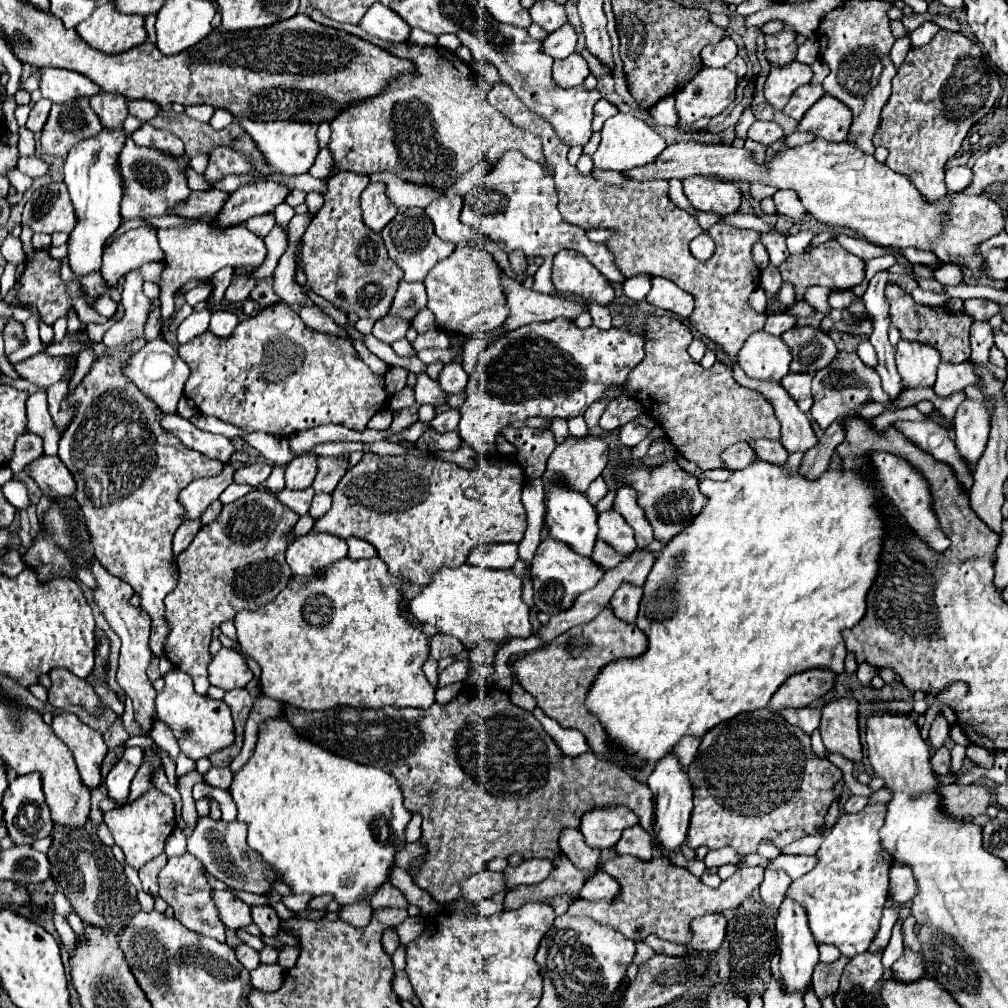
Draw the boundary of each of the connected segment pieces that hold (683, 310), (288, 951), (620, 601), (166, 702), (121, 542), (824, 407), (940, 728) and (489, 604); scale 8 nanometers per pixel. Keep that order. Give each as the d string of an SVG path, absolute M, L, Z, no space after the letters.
M653 278L651 280L651 290L645 296L645 300L651 306L669 310L669 312L673 312L677 316L683 316L683 318L687 318L693 310L691 294L679 290L673 282L669 282L665 278Z
M285 946L285 948L279 950L279 964L283 968L293 968L297 958L299 958L299 950L293 948L293 946Z
M623 584L611 598L611 610L615 612L619 620L627 624L635 624L641 596L643 596L643 588L633 586L633 584Z
M177 668L165 674L163 680L165 688L155 698L155 710L161 722L165 722L175 734L175 740L183 754L187 754L193 760L199 760L221 748L227 748L235 740L231 710L223 700L211 700L209 696L197 694L193 690L191 676L187 676L187 672L181 672Z
M145 336L135 338L129 344L109 348L103 360L93 362L89 374L67 398L75 416L61 432L59 458L77 482L75 500L85 514L95 558L141 596L141 608L151 616L149 646L155 656L161 656L169 634L163 598L179 580L171 566L171 540L183 524L179 520L183 516L179 492L195 478L215 476L223 464L185 448L177 436L161 428L157 404L123 376L127 356L143 344Z
M839 352L837 358L823 370L819 370L813 378L813 398L815 398L815 404L811 408L811 418L825 430L835 418L841 418L841 416L847 416L849 412L853 412L855 408L859 408L861 404L865 402L881 402L885 404L887 408L893 408L891 406L891 400L889 396L883 392L881 388L881 378L879 374L867 366L865 370L865 364L859 360L859 356L853 352Z
M937 716L935 718L935 722L933 722L933 726L931 726L931 730L929 730L929 744L937 750L937 748L941 748L943 744L945 744L945 740L949 738L949 724L947 724L947 720L943 718L943 716Z
M463 564L459 568L441 568L431 584L427 584L421 594L411 600L411 614L419 622L437 626L443 634L455 636L461 644L471 650L481 640L511 640L529 638L529 606L521 598L523 582L513 570L489 570L473 564Z

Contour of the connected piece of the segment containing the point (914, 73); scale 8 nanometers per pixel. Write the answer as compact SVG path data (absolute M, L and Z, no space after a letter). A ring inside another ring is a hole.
M939 30L929 44L921 48L911 48L905 62L897 70L897 76L893 78L893 92L887 100L887 106L883 106L881 122L875 132L873 144L885 146L889 150L887 164L895 172L909 176L929 202L937 202L943 194L947 194L943 182L945 162L959 152L961 142L969 134L971 126L991 112L999 96L999 90L1001 90L999 76L985 62L981 48L961 32Z

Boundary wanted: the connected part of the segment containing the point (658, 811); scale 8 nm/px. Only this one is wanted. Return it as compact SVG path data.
M669 752L663 760L659 760L655 770L647 778L647 786L651 788L653 802L655 802L653 828L657 834L657 844L663 850L677 850L687 836L689 816L693 810L693 790L691 790L691 782L689 782L687 772L683 770L683 766L679 764L679 758L673 752Z

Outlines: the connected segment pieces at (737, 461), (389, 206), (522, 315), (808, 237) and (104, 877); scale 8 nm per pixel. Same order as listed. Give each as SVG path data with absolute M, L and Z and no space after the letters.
M737 442L723 452L723 468L725 470L743 470L753 460L757 460L757 458L747 442Z
M369 184L361 194L361 210L363 222L373 230L381 232L389 220L397 214L397 206L387 198L385 184Z
M503 272L501 276L507 294L507 306L511 308L511 314L505 320L507 330L515 330L531 322L551 322L559 316L575 320L583 312L583 308L575 302L563 300L553 294L539 294L535 290L527 290L519 282L507 278Z
M809 228L807 230L801 230L795 236L787 236L787 248L789 248L789 252L791 254L801 254L811 244L813 236L815 236L815 232L809 230Z
M53 826L53 842L47 852L51 860L51 872L57 876L63 894L71 902L73 910L81 916L85 924L99 926L103 930L115 930L117 934L129 924L131 916L141 910L137 902L137 892L123 874L123 866L115 860L109 846L105 846L89 826L83 828L61 828Z

